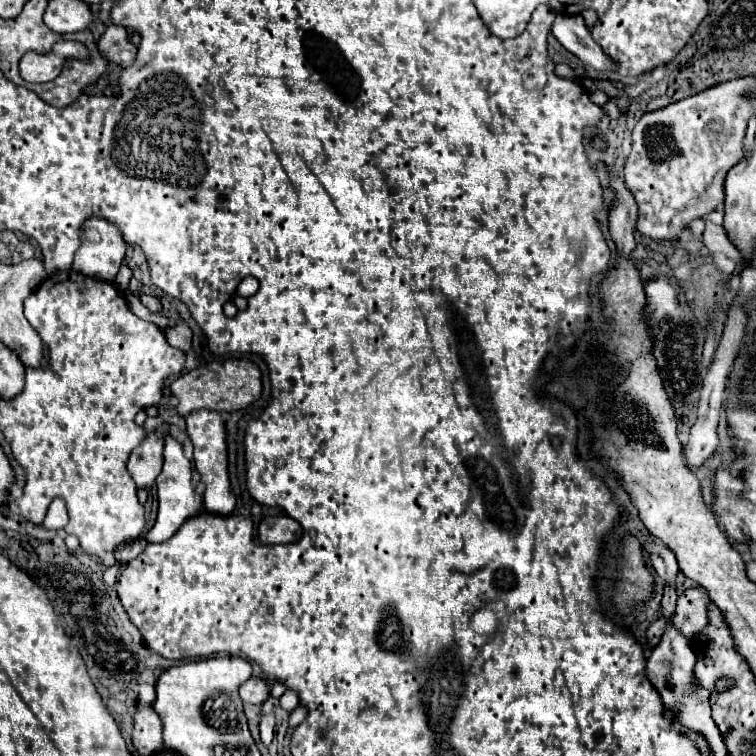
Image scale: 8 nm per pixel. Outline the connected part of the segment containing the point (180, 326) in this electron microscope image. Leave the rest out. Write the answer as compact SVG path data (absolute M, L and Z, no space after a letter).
M179 321L175 327L165 329L165 337L167 337L169 345L181 349L183 353L187 353L191 349L191 329L187 327L185 321Z

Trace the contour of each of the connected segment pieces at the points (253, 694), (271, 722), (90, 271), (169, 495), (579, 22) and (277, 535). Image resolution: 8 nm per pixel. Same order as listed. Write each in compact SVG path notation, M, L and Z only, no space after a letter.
M251 677L245 681L245 685L239 689L239 695L245 703L253 703L253 705L263 705L265 699L269 697L269 687L263 679L259 677Z
M273 713L263 715L259 727L261 727L261 741L263 741L265 745L269 745L271 739L273 739L273 731L275 731L275 715L273 715Z
M89 217L81 227L81 247L75 253L73 271L113 281L127 249L121 231L101 217Z
M167 437L165 441L165 461L157 477L157 491L159 491L159 513L153 529L145 537L149 543L161 543L171 539L173 533L183 525L183 521L197 515L203 505L203 499L195 495L195 487L191 483L191 461L185 457L183 445L173 437Z
M557 15L551 31L557 37L557 41L567 51L577 55L585 65L597 71L609 71L611 63L605 57L603 49L593 41L581 15Z
M277 515L277 517L267 517L259 525L259 541L263 545L287 545L299 541L303 535L301 525L287 517L287 515Z

